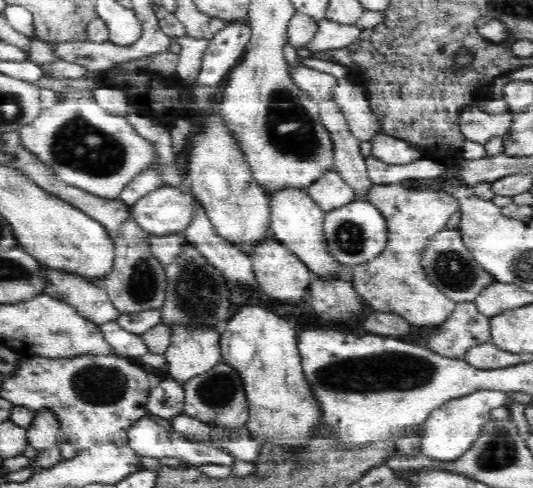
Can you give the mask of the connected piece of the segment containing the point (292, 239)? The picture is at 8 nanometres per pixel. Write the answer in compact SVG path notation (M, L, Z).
M286 188L282 192L270 193L270 226L268 232L276 241L298 257L304 265L308 265L312 273L321 276L348 276L346 265L338 262L328 250L328 242L323 230L325 213L311 200L307 189Z

